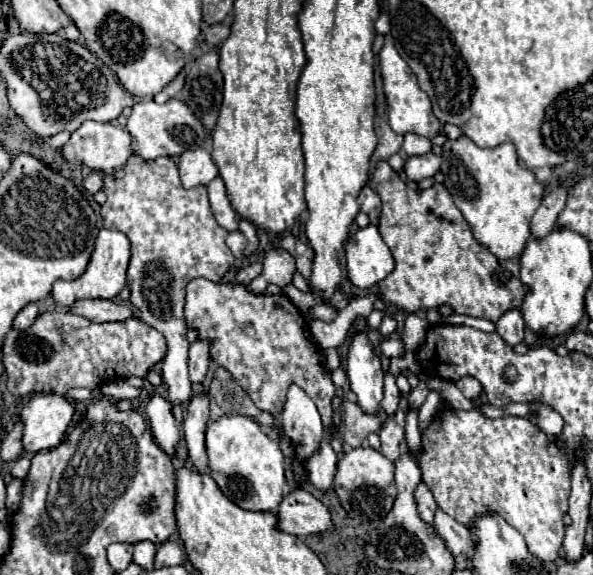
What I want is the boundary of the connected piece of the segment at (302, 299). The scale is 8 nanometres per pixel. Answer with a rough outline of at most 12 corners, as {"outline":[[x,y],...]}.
{"outline":[[293,285],[283,289],[305,315],[323,303],[311,291],[301,293]]}

